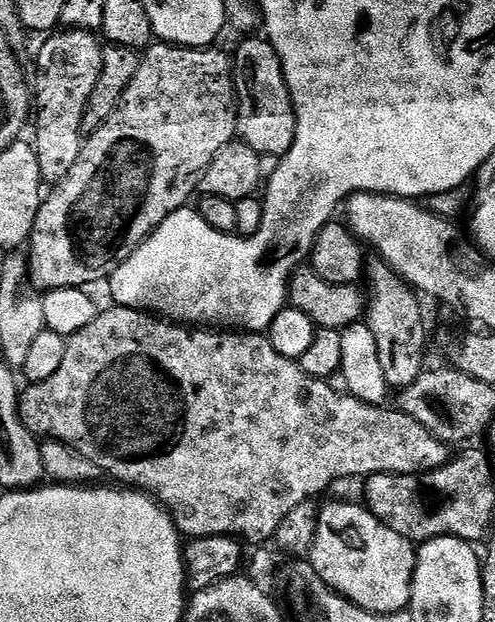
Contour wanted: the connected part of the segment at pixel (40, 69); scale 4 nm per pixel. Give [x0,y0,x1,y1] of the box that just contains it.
[33,29,104,187]

